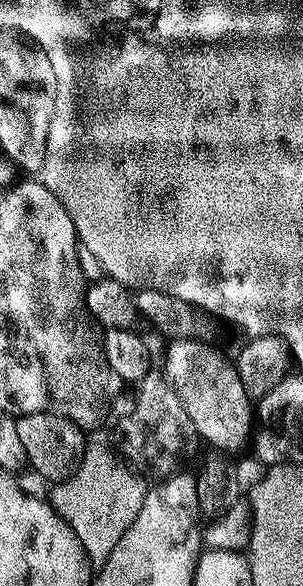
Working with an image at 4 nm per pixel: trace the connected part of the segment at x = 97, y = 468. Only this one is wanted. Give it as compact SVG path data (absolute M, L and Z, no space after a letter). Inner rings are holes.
M88 441L76 469L66 481L58 483L52 489L55 491L49 497L49 505L62 516L67 527L75 531L81 548L91 552L100 549L93 554L94 561L96 558L96 563L99 564L105 561L109 552L113 552L113 548L117 548L117 540L125 536L125 528L133 524L145 493L145 486L139 483L142 481L130 469L125 468L116 451L108 446L103 442ZM82 529L92 530L95 535L87 539L87 534Z

